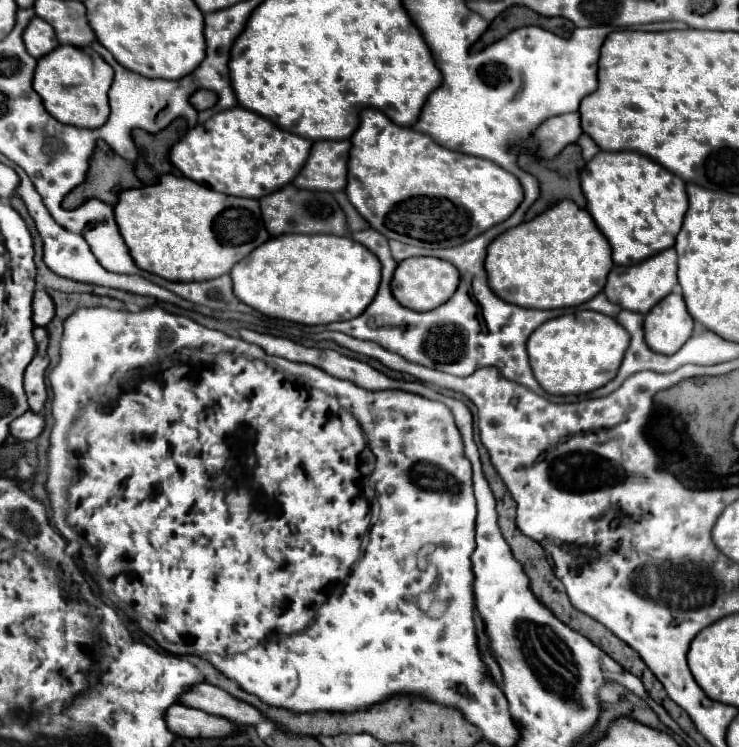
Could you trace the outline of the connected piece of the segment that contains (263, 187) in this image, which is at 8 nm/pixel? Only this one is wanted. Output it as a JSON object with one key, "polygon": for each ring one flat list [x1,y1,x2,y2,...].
{"polygon":[[238,105,238,107,216,113,204,125,196,125,182,141,178,141,172,147,170,161,184,173,184,177,188,177,204,187,210,187,218,193,260,199,264,193,272,193,294,181,296,173,300,173,300,169,304,167,304,161,308,159,310,147,312,147,312,143,308,139,296,137,294,133,288,133,288,131,272,125,272,121,268,121,248,109,242,109]]}

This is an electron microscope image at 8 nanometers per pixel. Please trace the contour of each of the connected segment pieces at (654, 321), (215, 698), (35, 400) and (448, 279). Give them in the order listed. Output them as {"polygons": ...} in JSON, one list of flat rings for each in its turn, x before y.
{"polygons":[[[670,293,644,319,646,343,652,351,672,355,692,335,694,321,686,309,682,295]],[[208,683,192,685,192,689,188,689,188,693,184,693,184,697,180,697,180,703,188,705,192,709,204,709,204,713,224,717,236,725,256,725,260,721,266,721,248,703,242,703,242,701,234,699,232,695,228,695,226,691,222,691,214,685,208,685]],[[34,327,36,337,36,357,30,361,28,369,24,371,24,391,28,397,30,411,38,413,46,401,46,383,44,383,44,369,48,367,48,333,44,327]],[[410,257,398,263,392,279,392,295,412,311,430,311,446,303,458,289,460,277,452,263,438,257]]]}

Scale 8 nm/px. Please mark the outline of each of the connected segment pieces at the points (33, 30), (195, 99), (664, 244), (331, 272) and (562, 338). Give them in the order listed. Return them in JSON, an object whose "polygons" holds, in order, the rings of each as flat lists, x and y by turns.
{"polygons":[[[34,17,24,31,24,45,34,59,40,59,58,47,58,39,54,35,52,25,48,25,40,17]],[[196,91,196,93,190,97,190,103,192,103,198,111,204,111,204,109,214,107,216,101,218,101,218,95,212,93,212,91]],[[600,151,580,171,580,183,588,199,586,209,608,239,616,265,634,265,674,247,688,209,688,195,684,181,660,163,634,151]],[[280,235,256,247,230,271,236,297,252,309,302,325,358,317,380,285,380,261,358,241,338,235]],[[596,311,564,315,540,325,528,339,530,367,536,381,552,395,582,395,612,381,628,349,630,333,614,319]]]}

